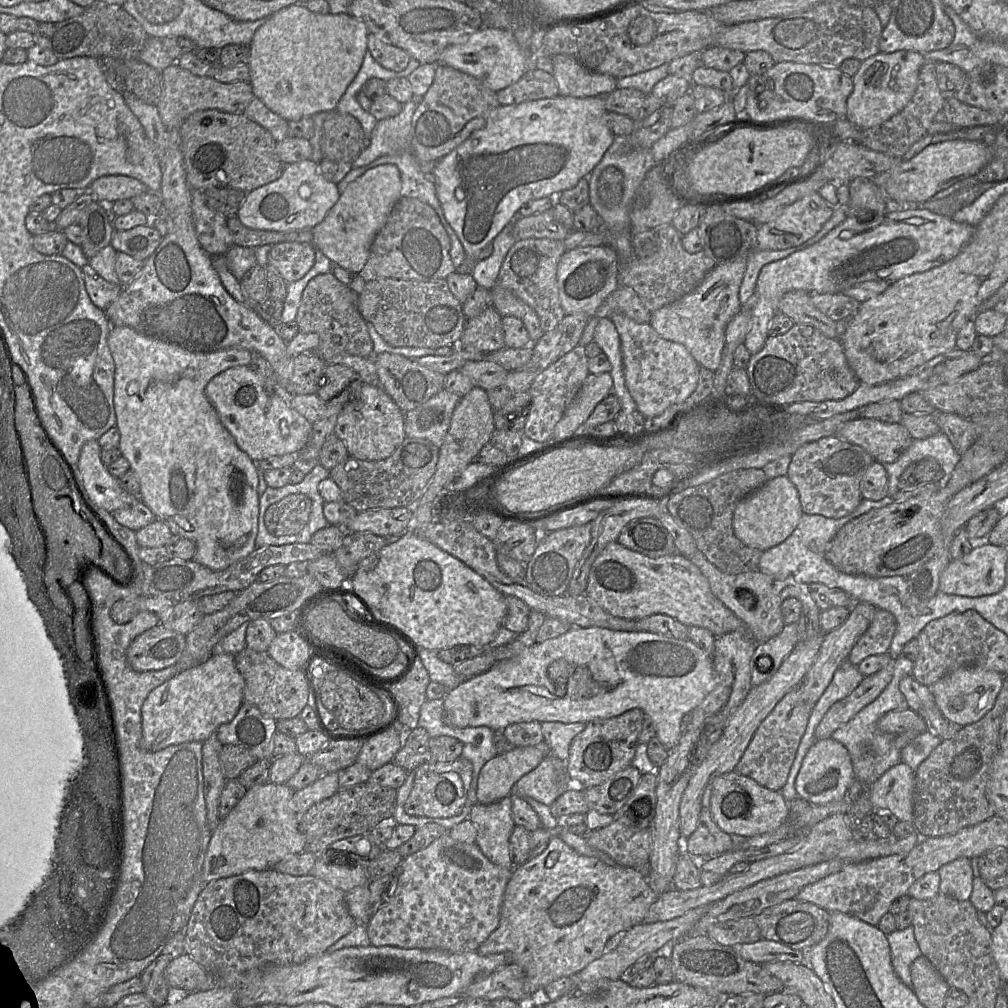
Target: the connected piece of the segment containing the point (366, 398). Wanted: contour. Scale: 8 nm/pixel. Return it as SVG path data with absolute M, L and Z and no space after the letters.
M362 383L359 396L344 404L334 434L345 443L349 456L360 460L384 460L406 438L404 412L382 388Z

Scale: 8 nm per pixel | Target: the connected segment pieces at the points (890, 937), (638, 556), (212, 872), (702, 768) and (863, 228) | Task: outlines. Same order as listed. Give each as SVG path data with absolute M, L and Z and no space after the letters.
M913 927L895 930L887 935L887 940L896 975L905 985L912 988L910 967L918 957L922 956Z
M617 541L611 542L591 567L585 595L611 615L628 620L665 614L687 627L706 628L716 637L746 628L743 621L713 594L700 569L679 553L649 557Z
M265 783L248 789L239 803L229 812L225 819L220 820L213 829L205 854L202 881L206 885L212 881L236 876L248 870L265 871L272 869L287 856L304 851L305 837L299 832L299 817L290 807L294 791L286 784Z
M821 633L799 641L769 680L751 687L744 701L730 716L721 738L710 748L707 756L695 765L679 806L680 832L684 838L689 837L697 827L705 787L714 777L735 769L763 720L788 692L801 685L818 656L824 635Z
M926 208L891 211L869 222L849 215L820 241L762 267L751 303L752 324L744 341L746 348L751 355L763 348L769 337L769 324L779 312L778 304L785 293L802 290L809 294L836 294L866 281L895 282L951 260L971 241L975 229Z

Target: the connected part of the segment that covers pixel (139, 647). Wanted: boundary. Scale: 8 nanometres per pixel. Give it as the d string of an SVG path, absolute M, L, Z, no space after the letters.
M162 623L138 635L127 650L127 660L132 669L138 672L161 670L175 665L186 645L186 635L166 628Z

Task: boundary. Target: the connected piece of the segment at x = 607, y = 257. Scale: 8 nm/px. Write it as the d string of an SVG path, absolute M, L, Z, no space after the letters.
M609 245L579 247L566 251L557 267L557 284L562 308L565 315L584 313L593 317L599 311L600 305L618 286L619 258L617 252Z

